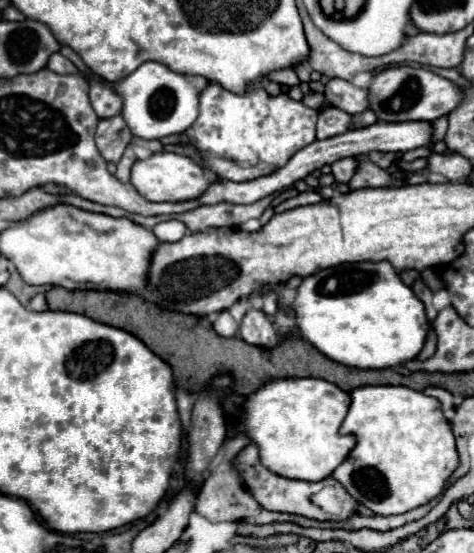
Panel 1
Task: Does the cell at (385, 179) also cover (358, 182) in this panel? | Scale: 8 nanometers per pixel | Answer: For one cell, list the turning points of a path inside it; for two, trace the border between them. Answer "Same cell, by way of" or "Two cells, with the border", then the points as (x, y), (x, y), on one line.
Same cell, by way of (371, 179)

